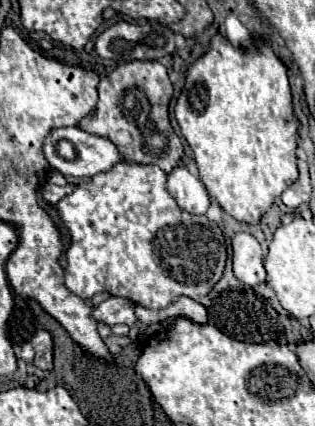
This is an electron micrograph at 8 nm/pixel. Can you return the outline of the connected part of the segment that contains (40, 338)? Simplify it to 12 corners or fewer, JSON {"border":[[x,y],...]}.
{"border":[[47,330],[31,338],[33,364],[39,370],[53,368],[53,338]]}

